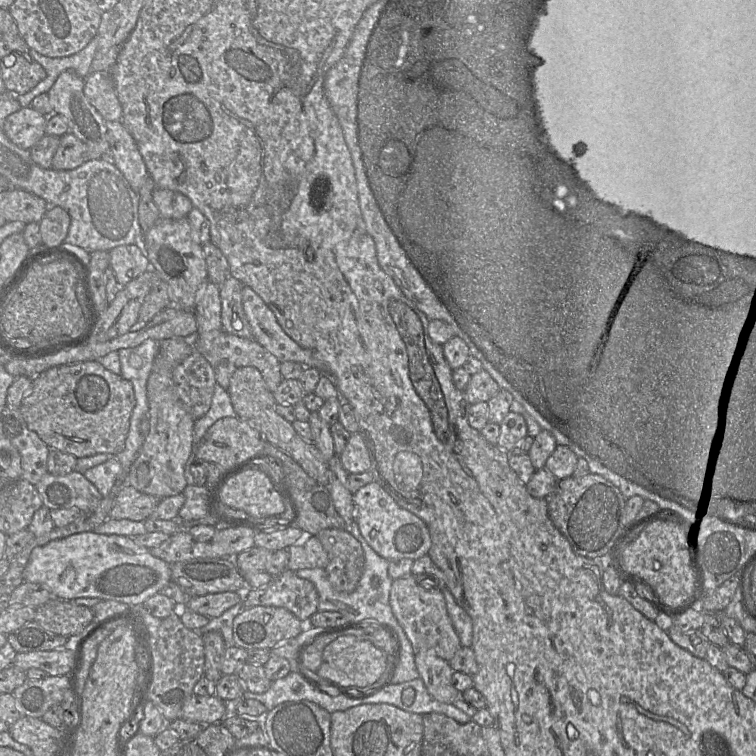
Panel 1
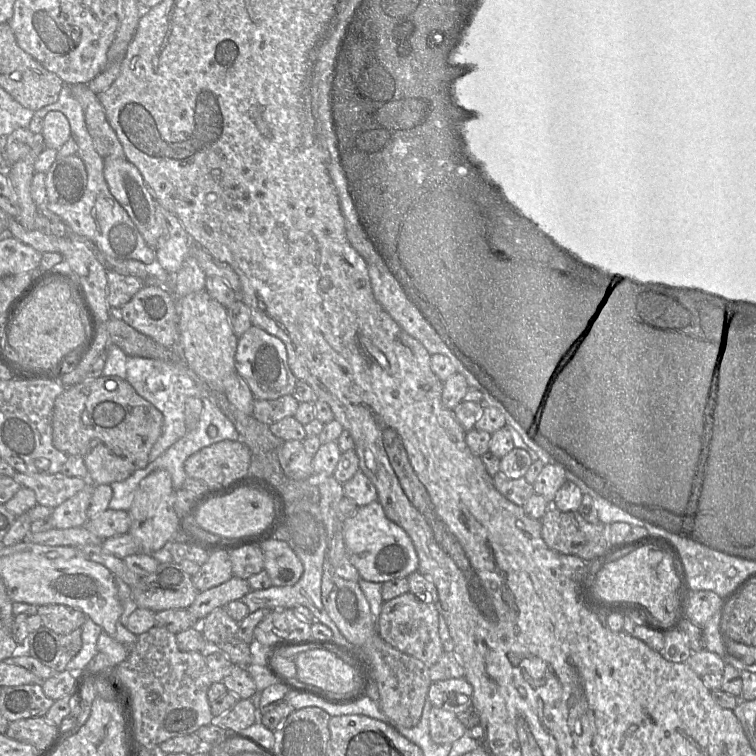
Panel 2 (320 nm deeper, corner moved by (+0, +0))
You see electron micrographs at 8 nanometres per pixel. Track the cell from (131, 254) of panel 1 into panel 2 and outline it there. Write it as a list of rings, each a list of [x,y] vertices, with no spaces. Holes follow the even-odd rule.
[[[107,271],[107,302],[110,309],[120,310],[145,284],[145,280],[136,276]]]

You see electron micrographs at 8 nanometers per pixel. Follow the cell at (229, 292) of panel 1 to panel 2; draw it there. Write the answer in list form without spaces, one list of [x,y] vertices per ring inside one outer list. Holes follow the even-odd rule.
[[[254,325],[238,338],[235,368],[237,374],[248,384],[256,400],[275,400],[285,395],[292,395],[297,381],[289,368],[283,342]]]

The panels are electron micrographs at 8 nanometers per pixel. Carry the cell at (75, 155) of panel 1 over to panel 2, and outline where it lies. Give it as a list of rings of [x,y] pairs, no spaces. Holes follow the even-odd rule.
[[[78,154],[57,157],[46,172],[47,200],[59,204],[77,202],[87,185],[87,171]]]

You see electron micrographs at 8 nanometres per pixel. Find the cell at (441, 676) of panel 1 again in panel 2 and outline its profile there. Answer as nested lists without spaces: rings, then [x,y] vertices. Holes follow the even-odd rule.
[[[433,706],[429,715],[429,727],[430,737],[436,744],[452,744],[467,731],[455,713]]]

